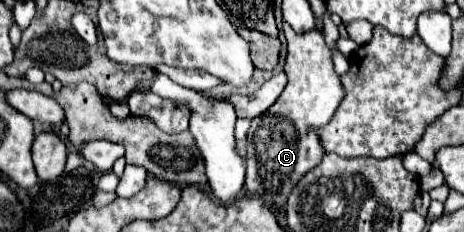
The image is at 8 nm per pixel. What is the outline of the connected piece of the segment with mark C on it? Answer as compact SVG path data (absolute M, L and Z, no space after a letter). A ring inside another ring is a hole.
M284 26L284 34L288 40L284 66L288 84L280 98L264 114L252 120L246 154L246 192L248 196L260 198L272 210L284 210L290 190L304 174L322 162L326 150L316 130L330 122L344 94L322 32L310 30L306 34L296 34L290 26ZM288 122L294 128L288 128Z

